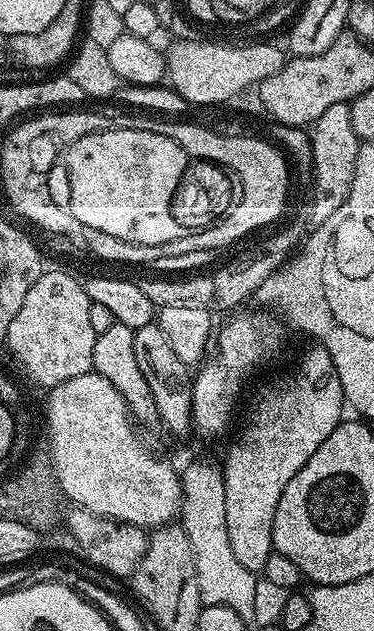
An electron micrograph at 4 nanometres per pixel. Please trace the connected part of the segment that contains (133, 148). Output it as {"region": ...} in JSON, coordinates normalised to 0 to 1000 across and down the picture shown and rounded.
{"region":[[[302,200],[286,208],[257,208],[219,217],[179,235],[182,246],[182,315],[179,326],[193,341],[235,366],[294,369],[326,382],[369,388],[433,388],[481,376],[481,360],[449,347],[449,303],[492,265],[492,250],[503,247],[463,220],[433,217],[422,211],[372,208],[345,201]]]}

